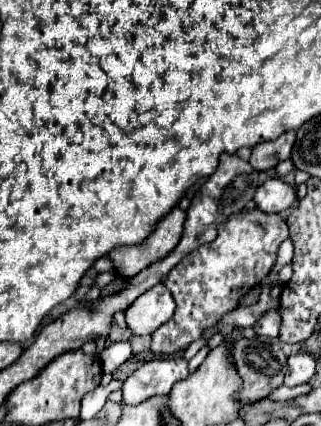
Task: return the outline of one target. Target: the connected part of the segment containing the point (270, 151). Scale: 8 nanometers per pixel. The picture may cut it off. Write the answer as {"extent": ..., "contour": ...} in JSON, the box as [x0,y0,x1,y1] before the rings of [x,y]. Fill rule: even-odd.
{"extent":[250,131,296,171],"contour":[[[286,131],[284,135],[280,135],[280,137],[274,139],[274,141],[258,143],[258,145],[252,149],[250,165],[252,165],[256,171],[266,171],[266,169],[276,167],[280,161],[284,161],[284,159],[290,157],[294,139],[296,139],[294,131]]]}

